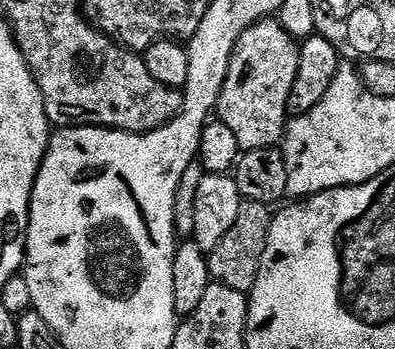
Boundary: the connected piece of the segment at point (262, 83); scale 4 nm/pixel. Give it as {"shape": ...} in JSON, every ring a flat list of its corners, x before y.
{"shape":[[277,20,257,22,239,36,215,114,227,124,242,151,268,150,284,139,289,118,287,96,291,96,295,72,299,72,300,51,298,39,291,37]]}

